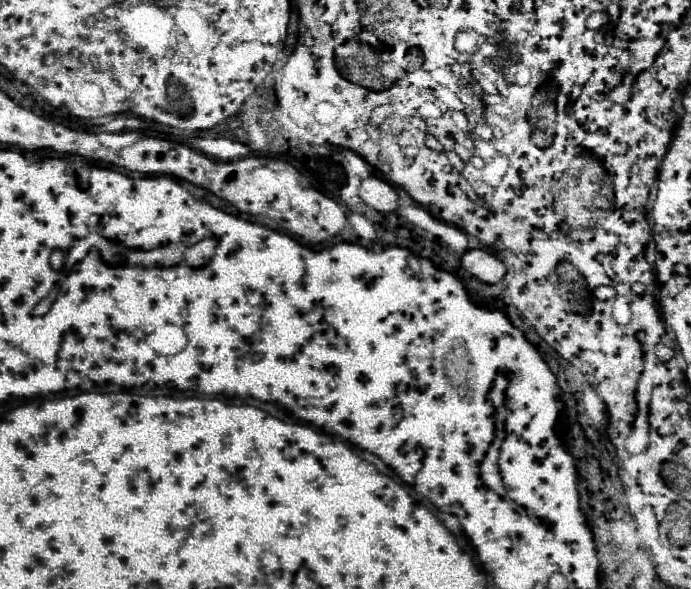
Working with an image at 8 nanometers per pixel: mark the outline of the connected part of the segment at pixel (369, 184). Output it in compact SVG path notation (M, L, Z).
M366 178L360 186L360 198L374 210L378 212L394 212L400 202L398 202L398 192L396 188L380 178Z

